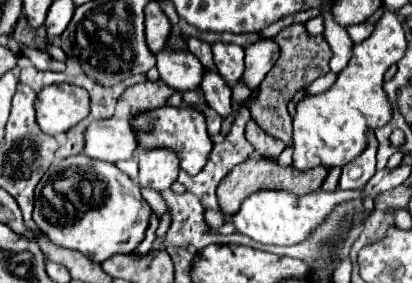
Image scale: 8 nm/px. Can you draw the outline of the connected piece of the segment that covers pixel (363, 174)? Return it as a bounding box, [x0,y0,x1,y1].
[338,130,378,190]

